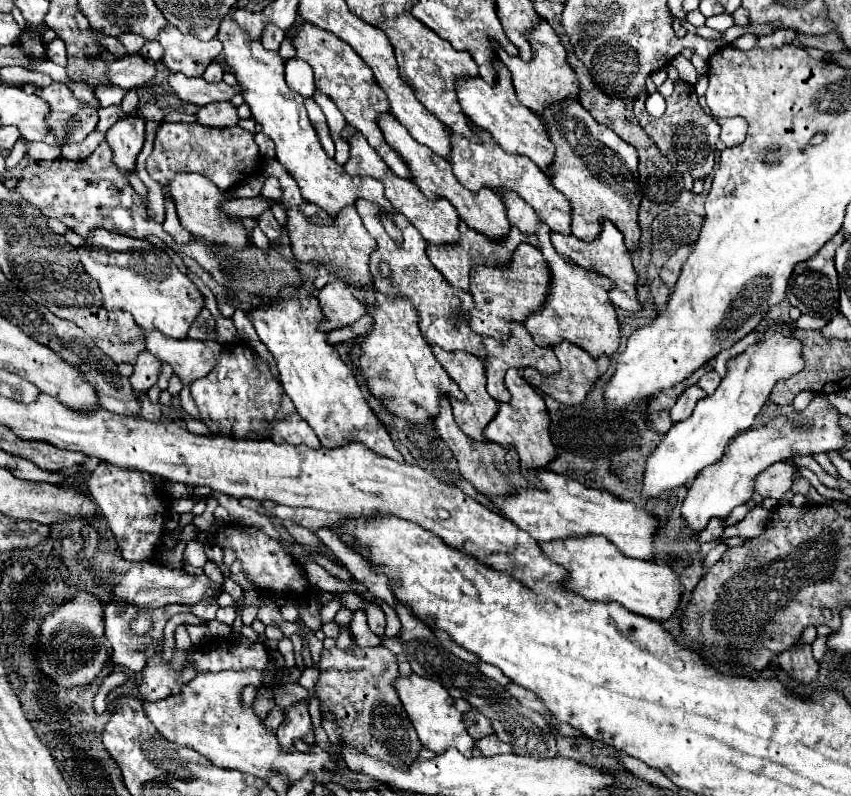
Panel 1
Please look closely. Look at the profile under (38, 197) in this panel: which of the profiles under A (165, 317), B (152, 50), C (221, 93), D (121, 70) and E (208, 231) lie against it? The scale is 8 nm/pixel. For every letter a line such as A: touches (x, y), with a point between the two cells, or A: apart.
A: touches (115, 233)
B: apart
C: apart
D: apart
E: touches (202, 239)

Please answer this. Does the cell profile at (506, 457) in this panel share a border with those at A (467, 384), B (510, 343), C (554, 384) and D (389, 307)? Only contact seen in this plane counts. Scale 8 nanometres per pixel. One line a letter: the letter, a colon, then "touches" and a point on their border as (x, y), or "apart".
A: touches (458, 425)
B: apart
C: apart
D: touches (438, 411)

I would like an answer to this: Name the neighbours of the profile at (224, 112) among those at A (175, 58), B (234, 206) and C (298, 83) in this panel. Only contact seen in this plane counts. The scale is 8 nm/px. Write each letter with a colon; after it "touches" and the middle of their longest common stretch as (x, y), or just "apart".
A: apart
B: apart
C: apart

